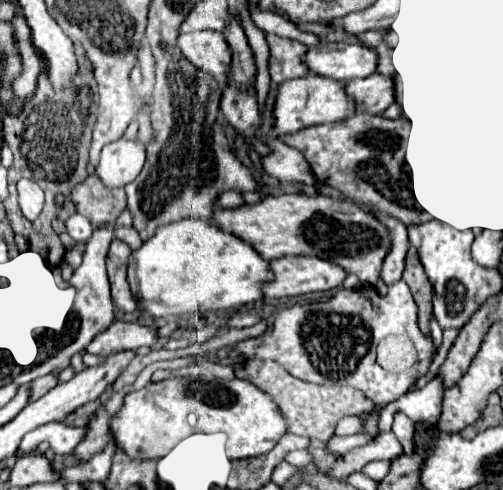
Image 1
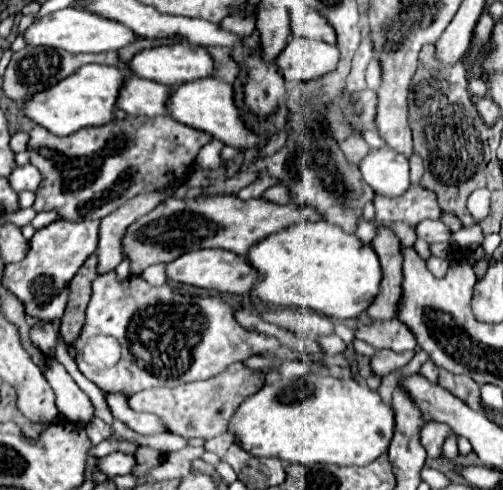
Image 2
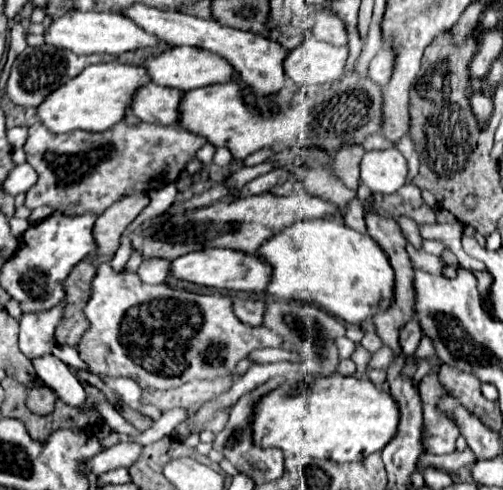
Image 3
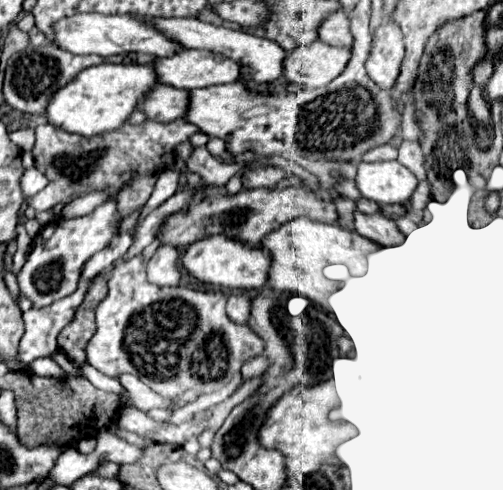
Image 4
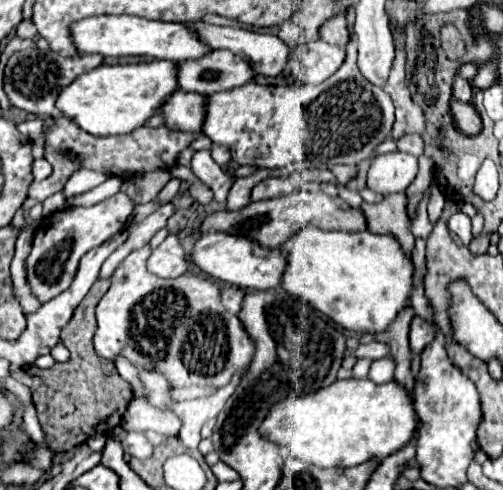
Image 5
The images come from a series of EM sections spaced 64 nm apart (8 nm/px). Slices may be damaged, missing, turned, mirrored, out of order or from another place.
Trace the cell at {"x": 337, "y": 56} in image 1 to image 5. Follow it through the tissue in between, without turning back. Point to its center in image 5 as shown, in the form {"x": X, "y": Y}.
{"x": 219, "y": 71}

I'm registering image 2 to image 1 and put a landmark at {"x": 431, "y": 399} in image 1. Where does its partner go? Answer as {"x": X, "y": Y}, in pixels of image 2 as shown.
{"x": 67, "y": 396}

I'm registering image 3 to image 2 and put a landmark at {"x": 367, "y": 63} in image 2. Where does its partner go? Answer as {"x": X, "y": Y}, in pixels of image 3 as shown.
{"x": 370, "y": 63}

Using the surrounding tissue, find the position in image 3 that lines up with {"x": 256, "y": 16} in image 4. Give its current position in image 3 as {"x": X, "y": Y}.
{"x": 261, "y": 14}

